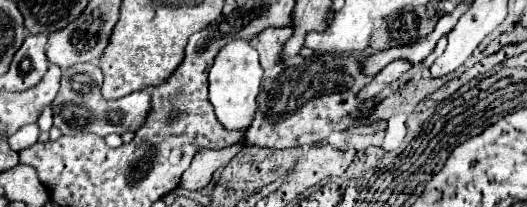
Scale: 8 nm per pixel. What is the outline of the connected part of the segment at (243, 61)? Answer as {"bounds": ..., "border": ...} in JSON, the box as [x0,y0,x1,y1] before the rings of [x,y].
{"bounds":[208,39,262,129],"border":[[[234,39],[220,49],[210,69],[208,83],[210,83],[210,103],[214,105],[218,121],[222,121],[226,129],[244,129],[250,125],[256,109],[256,97],[260,93],[260,81],[262,67],[258,61],[258,53],[250,45],[250,41]]]}

